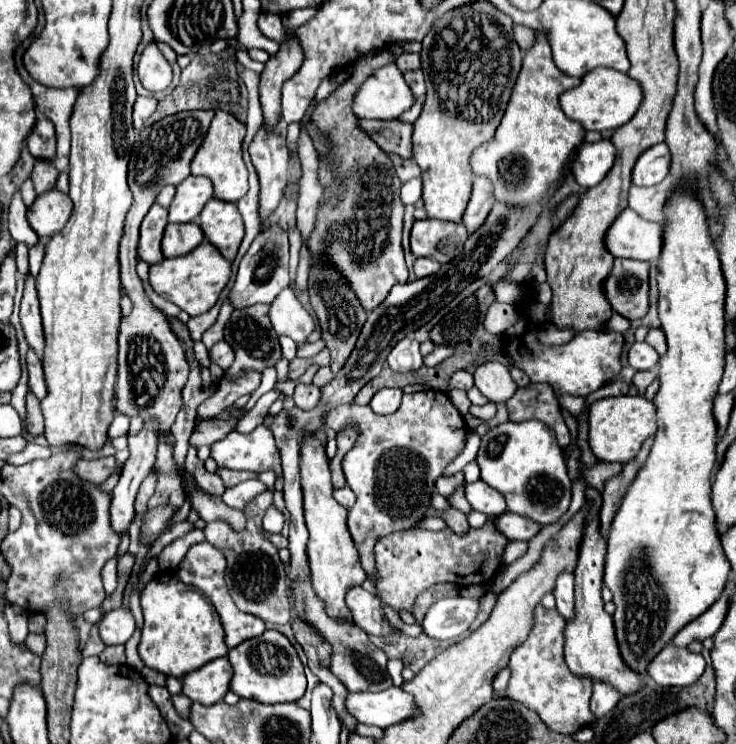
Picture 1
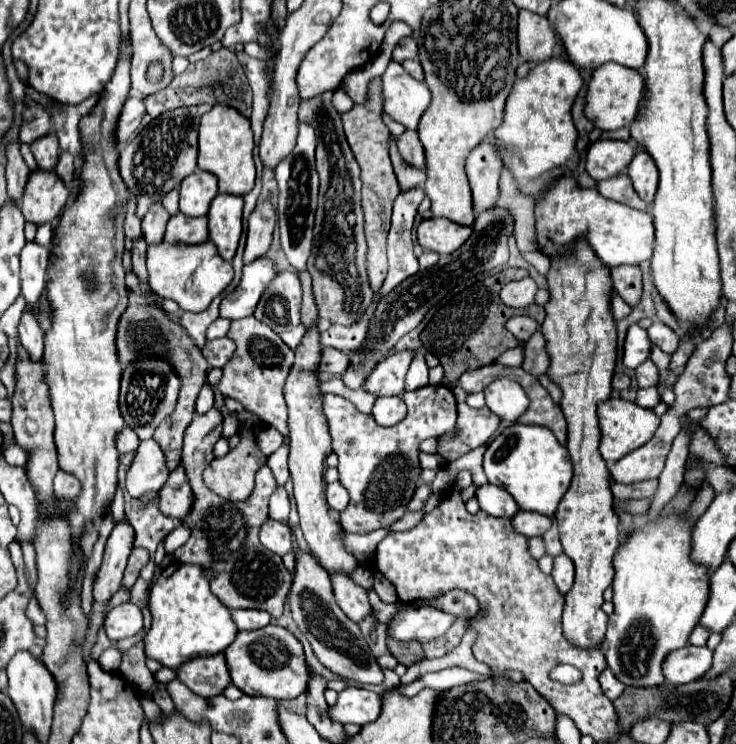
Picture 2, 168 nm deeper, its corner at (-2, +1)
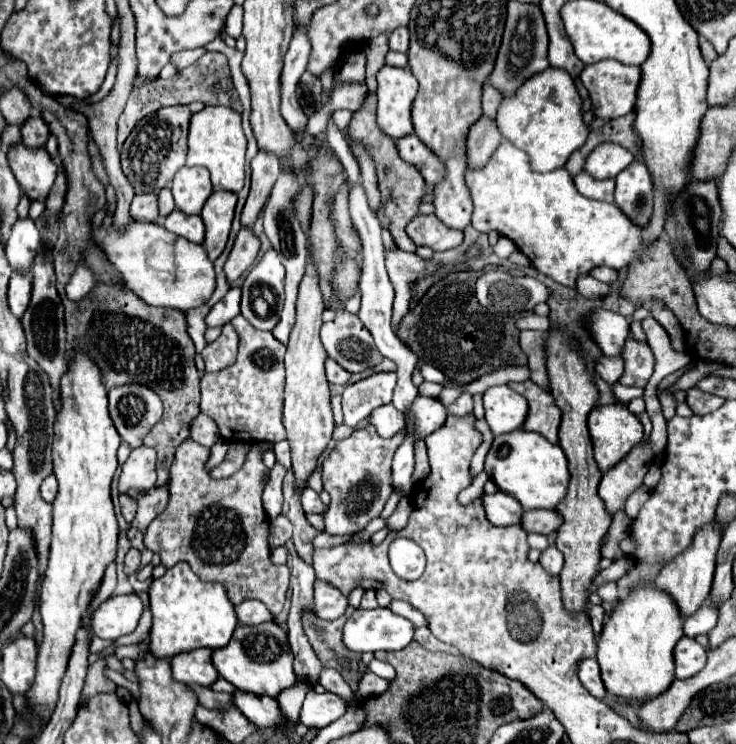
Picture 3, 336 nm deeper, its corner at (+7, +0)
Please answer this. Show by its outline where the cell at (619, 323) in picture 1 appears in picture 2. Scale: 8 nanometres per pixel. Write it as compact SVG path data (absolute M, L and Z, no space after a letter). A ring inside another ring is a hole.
M613 294L611 298L611 312L615 316L615 320L623 320L631 314L631 308L623 302L623 298L619 298L619 294Z

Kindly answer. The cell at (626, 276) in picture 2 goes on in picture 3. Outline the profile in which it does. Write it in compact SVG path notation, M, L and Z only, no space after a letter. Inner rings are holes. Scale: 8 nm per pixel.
M594 267L594 269L590 269L590 275L598 281L604 281L604 283L616 281L616 271L610 267Z

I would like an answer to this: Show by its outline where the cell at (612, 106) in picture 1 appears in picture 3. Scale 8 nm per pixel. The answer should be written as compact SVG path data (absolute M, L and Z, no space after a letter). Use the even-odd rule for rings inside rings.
M604 59L604 61L598 61L594 65L586 65L584 71L580 73L580 79L582 79L582 83L588 89L590 99L592 99L592 111L602 119L616 119L616 117L622 117L634 109L640 77L642 77L640 67L622 65L614 59Z

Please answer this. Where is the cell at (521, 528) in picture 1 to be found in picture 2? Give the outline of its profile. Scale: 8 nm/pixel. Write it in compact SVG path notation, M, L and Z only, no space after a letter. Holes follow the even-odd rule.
M519 510L511 518L511 526L513 526L513 532L523 534L527 538L543 536L549 530L549 526L551 526L551 518L547 518L543 514L537 514L537 512L523 512L523 510Z

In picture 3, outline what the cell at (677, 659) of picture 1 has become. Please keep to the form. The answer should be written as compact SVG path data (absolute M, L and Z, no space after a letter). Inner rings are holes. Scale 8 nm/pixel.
M682 637L674 647L676 679L686 679L696 675L706 665L706 649L692 637Z

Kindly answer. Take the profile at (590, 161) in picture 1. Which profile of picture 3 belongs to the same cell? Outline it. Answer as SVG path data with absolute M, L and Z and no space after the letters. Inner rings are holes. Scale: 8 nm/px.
M616 143L598 145L586 159L584 169L596 179L610 179L616 177L622 169L626 169L634 161L634 155Z

